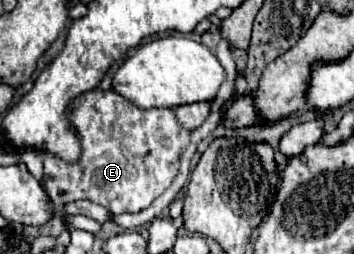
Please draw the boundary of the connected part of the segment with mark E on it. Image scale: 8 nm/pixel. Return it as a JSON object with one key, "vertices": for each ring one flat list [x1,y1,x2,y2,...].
{"vertices":[[96,88,76,96,66,108,66,116,76,132,76,138,80,140,82,154,76,162,66,162,50,152,44,154,42,186,54,204,90,200,108,208,112,214,138,214,172,184,180,168,180,156,190,144,190,132,182,128,172,110,140,110,112,90,104,92]]}

